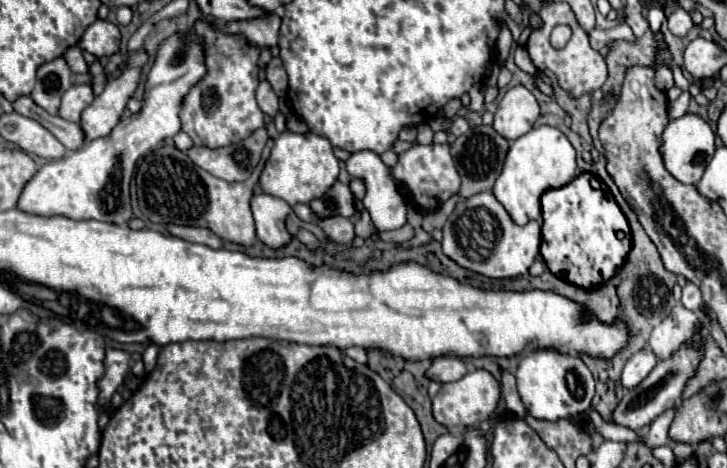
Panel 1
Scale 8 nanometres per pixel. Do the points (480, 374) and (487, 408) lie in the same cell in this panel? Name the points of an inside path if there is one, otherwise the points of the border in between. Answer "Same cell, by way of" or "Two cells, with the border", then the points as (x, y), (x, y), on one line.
Same cell, by way of (482, 407)

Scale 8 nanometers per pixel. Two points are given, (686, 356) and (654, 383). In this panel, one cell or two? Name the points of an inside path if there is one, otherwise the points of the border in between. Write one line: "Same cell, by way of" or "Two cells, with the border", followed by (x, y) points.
Same cell, by way of (654, 378)

